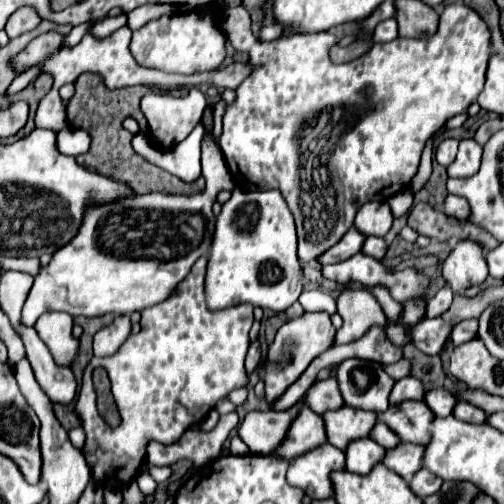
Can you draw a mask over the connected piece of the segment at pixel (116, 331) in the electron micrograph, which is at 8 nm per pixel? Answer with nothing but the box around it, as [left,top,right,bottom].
[93,316,131,356]

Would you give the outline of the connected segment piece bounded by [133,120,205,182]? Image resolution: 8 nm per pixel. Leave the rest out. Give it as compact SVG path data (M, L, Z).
M200 120L197 128L183 142L179 142L177 146L167 148L167 150L159 150L149 142L147 136L135 134L133 148L147 162L163 168L165 172L171 172L173 176L177 176L185 182L193 182L201 176L201 138L203 138L204 132Z

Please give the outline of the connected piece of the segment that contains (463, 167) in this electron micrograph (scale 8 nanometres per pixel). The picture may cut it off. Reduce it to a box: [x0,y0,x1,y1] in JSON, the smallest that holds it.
[447,138,483,178]

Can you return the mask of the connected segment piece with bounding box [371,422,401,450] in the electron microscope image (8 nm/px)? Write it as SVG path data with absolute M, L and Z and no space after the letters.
M375 424L373 432L371 432L371 440L375 440L377 444L381 444L383 448L393 448L393 444L401 444L401 440L397 438L397 434L387 426L387 424Z

